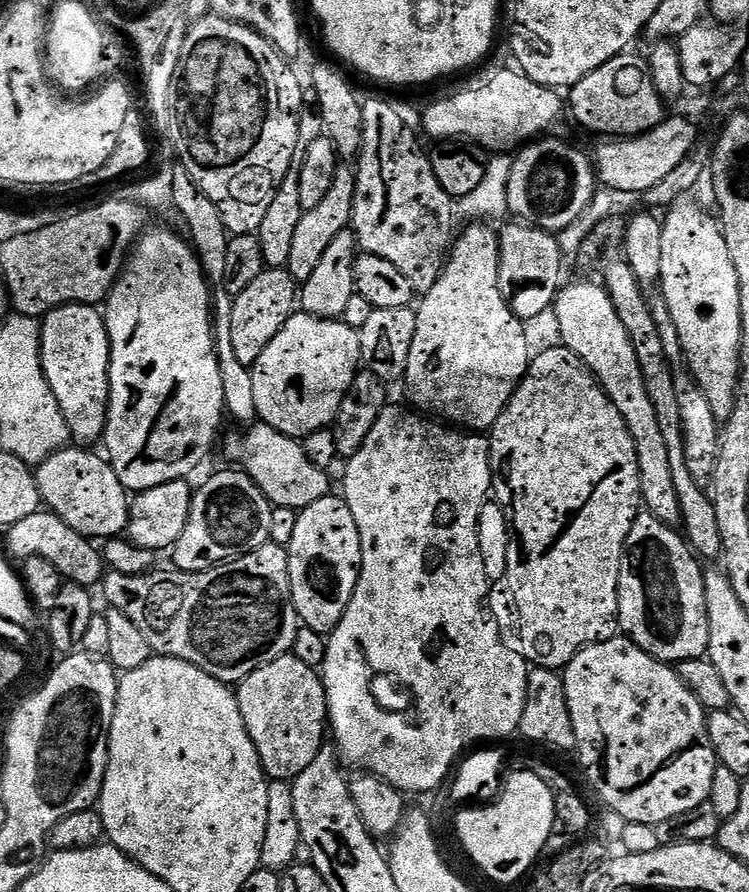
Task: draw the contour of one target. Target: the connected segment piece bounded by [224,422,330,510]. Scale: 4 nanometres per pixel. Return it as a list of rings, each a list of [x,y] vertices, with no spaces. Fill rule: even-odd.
[[[263,422],[252,424],[245,432],[248,432],[245,436],[240,432],[230,433],[224,452],[236,463],[233,465],[248,473],[275,507],[302,510],[329,495],[329,473],[306,458],[303,443],[297,437],[282,434]]]

